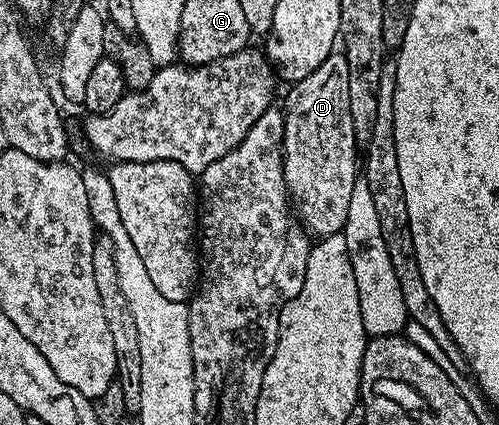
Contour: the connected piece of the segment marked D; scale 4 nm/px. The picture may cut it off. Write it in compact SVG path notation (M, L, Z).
M335 51L302 81L289 86L290 94L284 104L284 139L282 140L282 170L292 213L303 230L321 239L333 233L342 233L346 228L348 203L352 199L355 183L360 179L360 143L354 134L352 111L348 107L348 59L345 53Z

